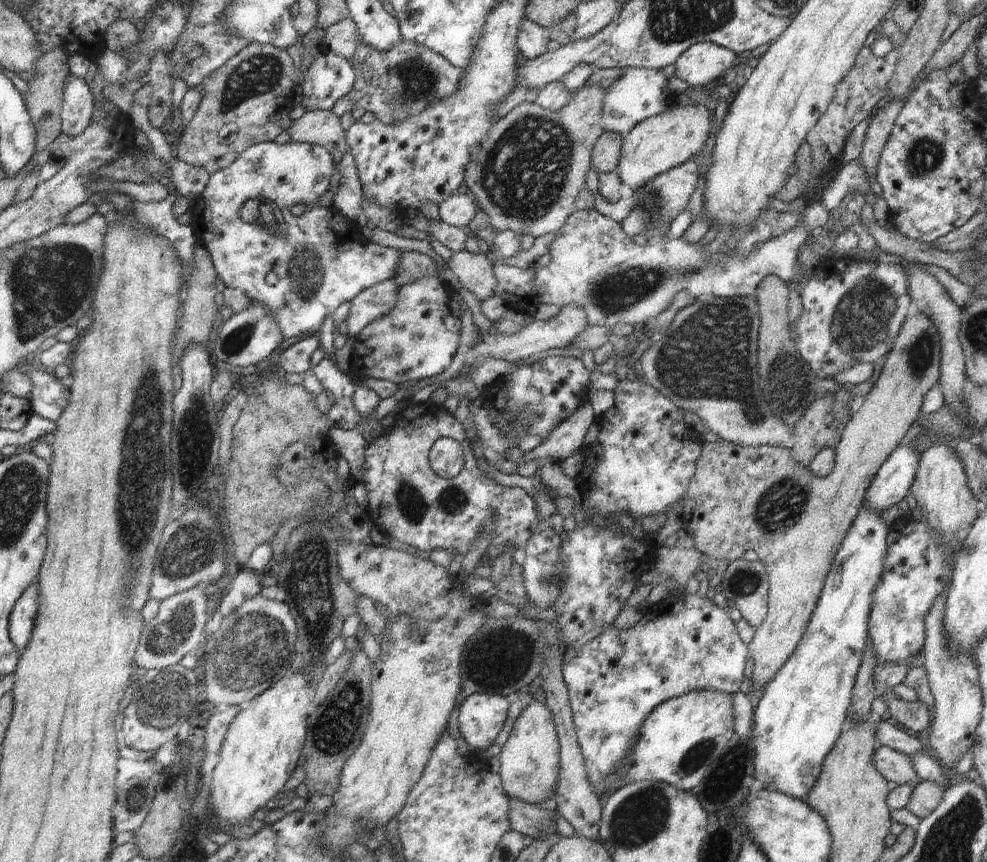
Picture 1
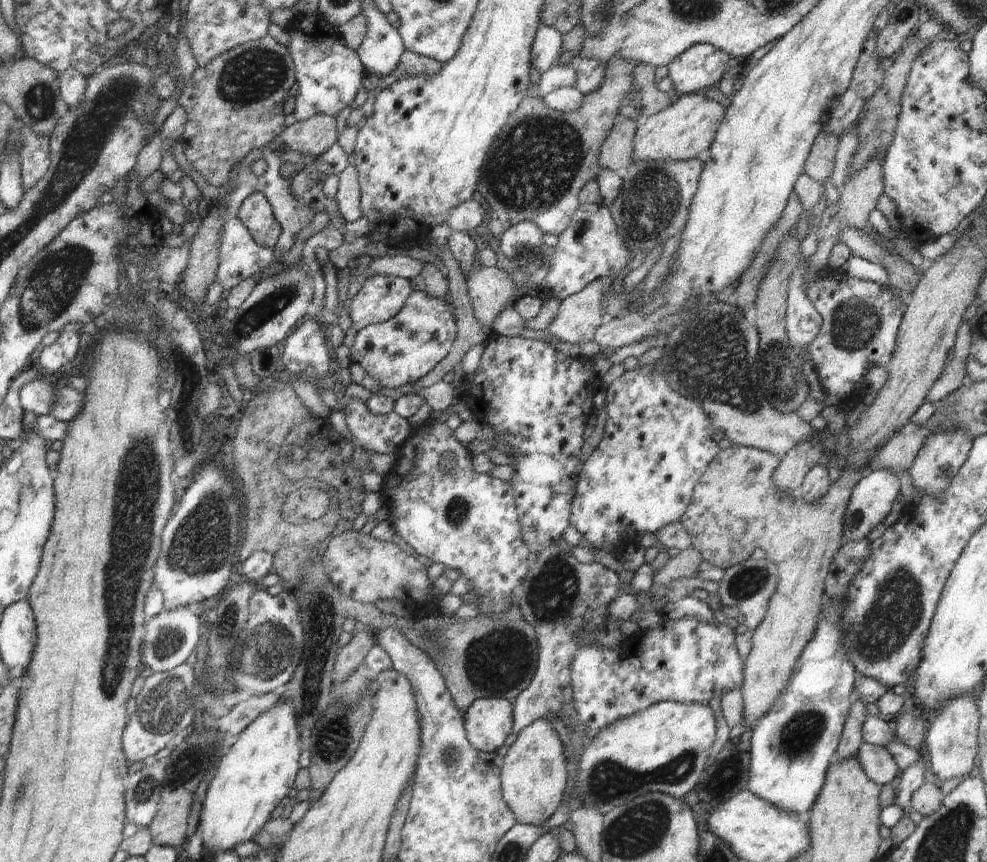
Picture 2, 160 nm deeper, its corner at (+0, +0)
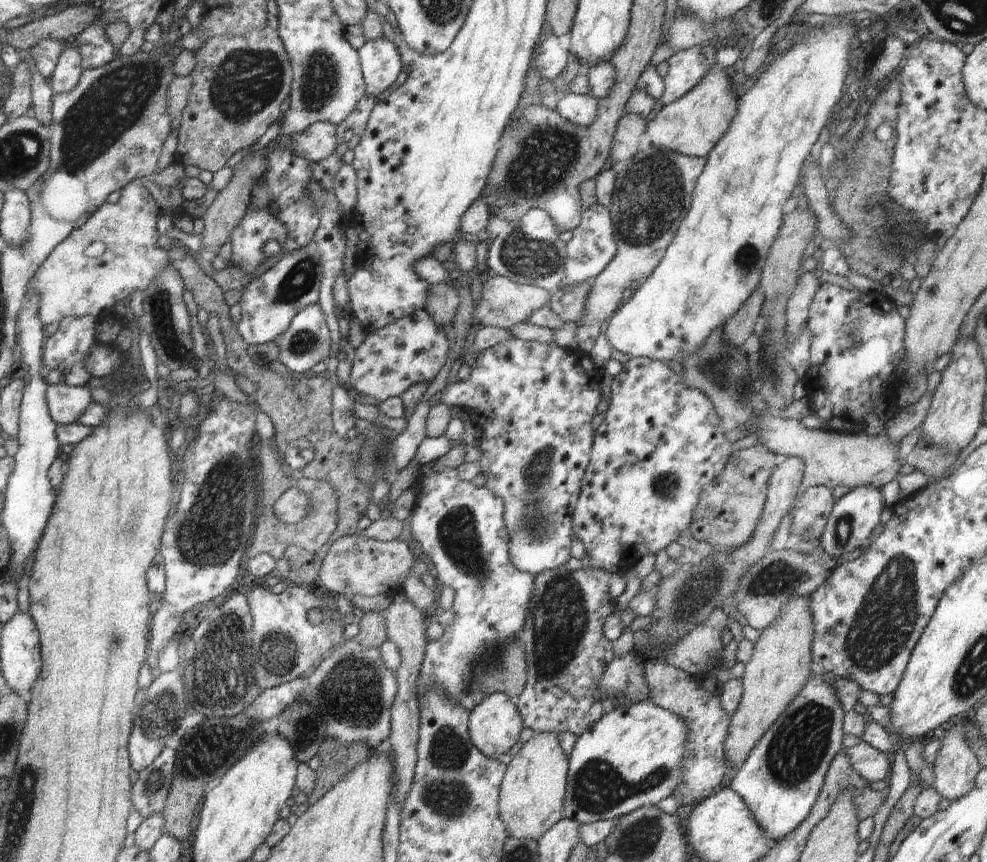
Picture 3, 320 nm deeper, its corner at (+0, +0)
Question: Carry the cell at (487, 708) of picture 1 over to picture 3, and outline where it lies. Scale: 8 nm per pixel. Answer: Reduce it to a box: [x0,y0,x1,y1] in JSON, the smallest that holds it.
[469,693,525,758]

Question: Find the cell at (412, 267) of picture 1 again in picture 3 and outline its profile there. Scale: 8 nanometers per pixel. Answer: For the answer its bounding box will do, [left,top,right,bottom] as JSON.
[425,283,461,328]

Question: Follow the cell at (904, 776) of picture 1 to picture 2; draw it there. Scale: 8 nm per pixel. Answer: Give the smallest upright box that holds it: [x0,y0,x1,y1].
[857,741,899,786]

